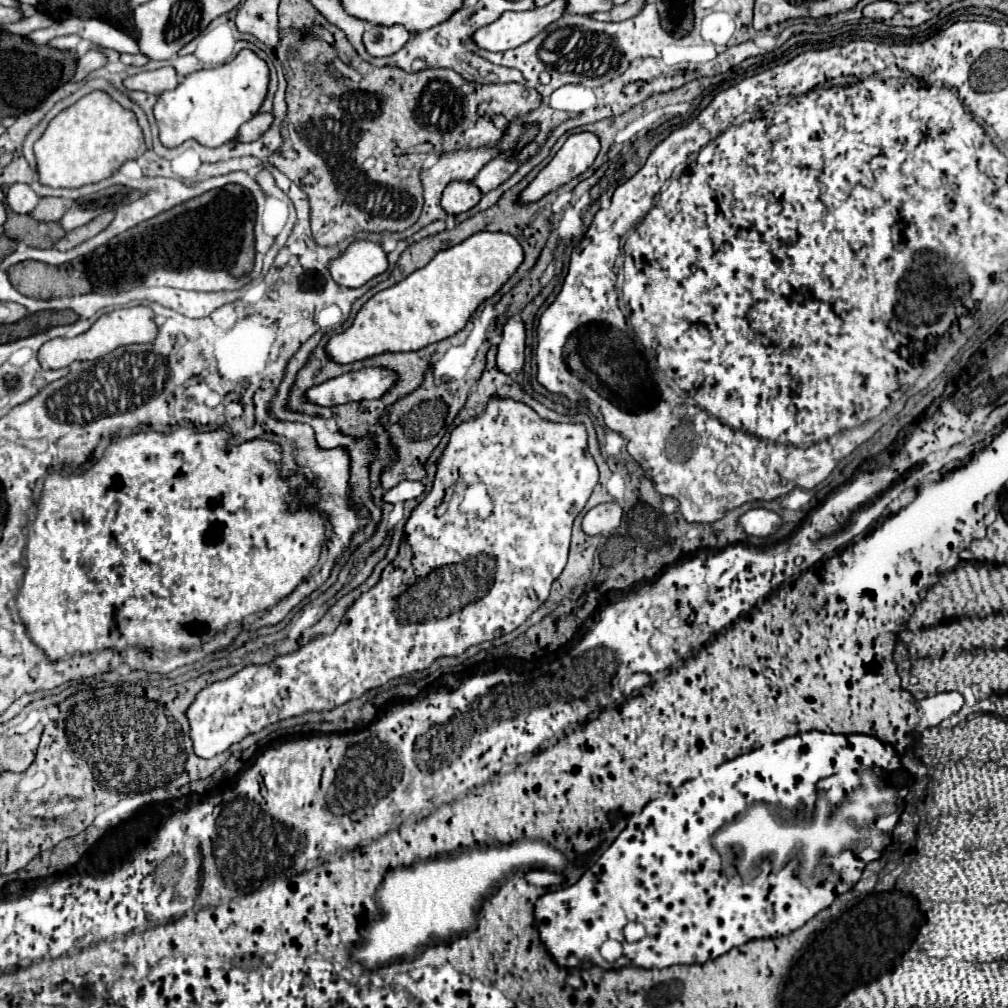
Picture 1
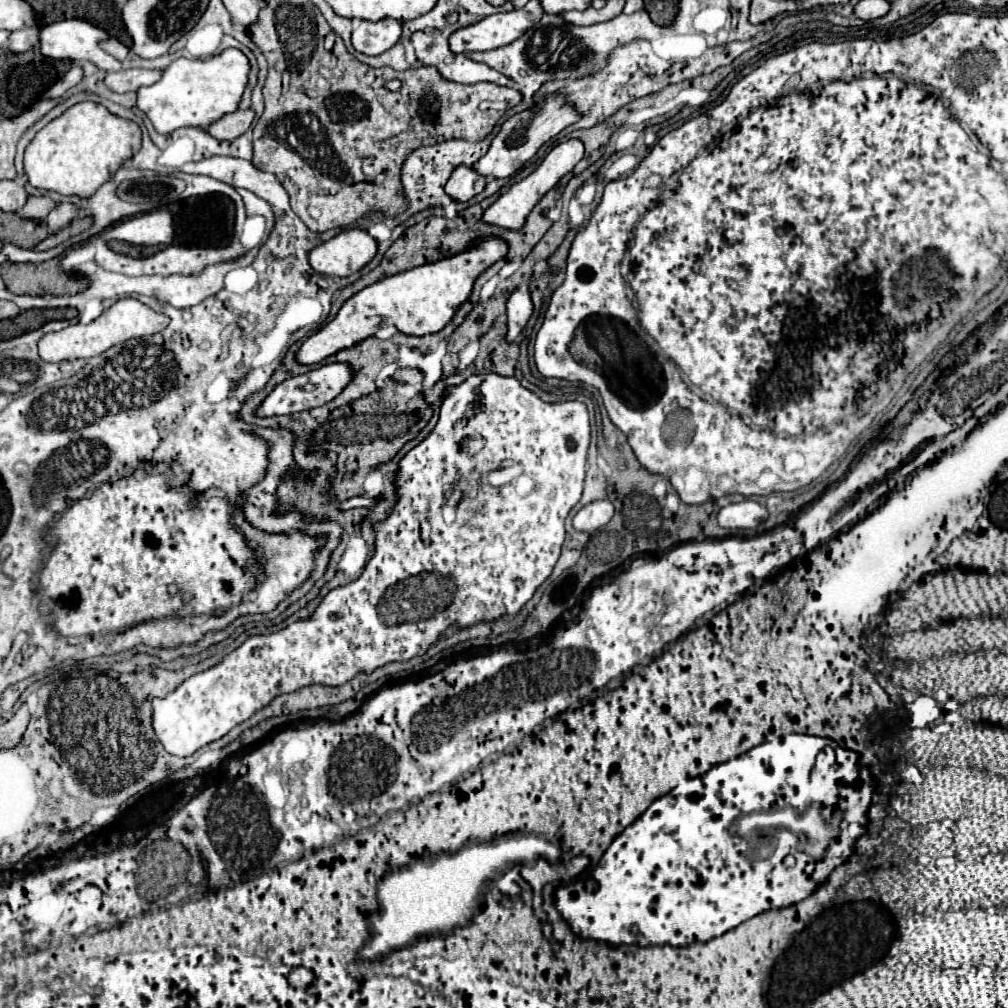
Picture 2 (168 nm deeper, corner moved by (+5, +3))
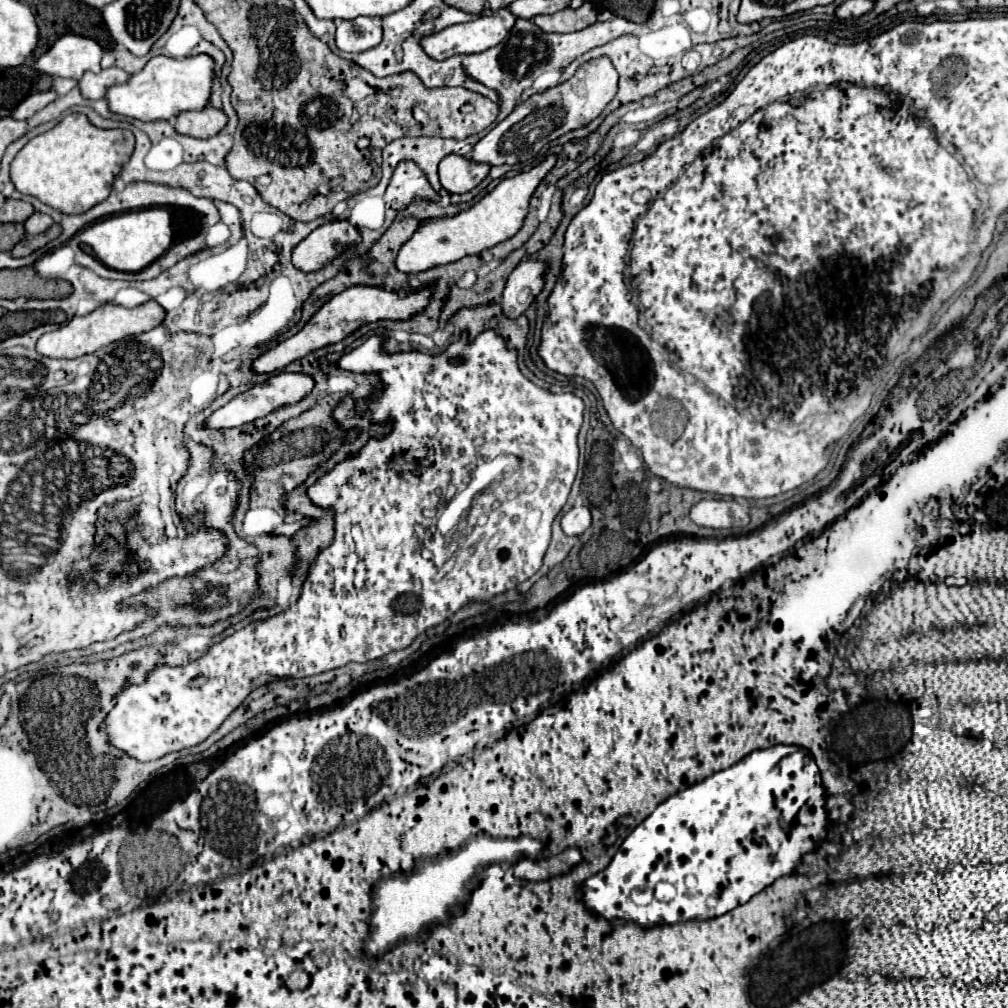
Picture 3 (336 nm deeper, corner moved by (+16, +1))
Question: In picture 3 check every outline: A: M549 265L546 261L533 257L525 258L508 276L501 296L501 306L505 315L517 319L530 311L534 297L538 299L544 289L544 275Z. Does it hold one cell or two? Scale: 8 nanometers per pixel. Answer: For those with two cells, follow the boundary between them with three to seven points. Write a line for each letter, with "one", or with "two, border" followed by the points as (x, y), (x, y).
A: one

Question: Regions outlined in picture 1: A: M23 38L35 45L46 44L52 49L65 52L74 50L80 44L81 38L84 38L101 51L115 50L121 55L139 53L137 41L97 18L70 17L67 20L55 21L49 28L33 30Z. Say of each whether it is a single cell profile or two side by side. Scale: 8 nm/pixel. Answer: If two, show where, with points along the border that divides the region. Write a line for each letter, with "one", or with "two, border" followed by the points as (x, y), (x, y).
A: two, border (80, 39), (75, 34), (65, 34), (55, 36), (45, 43)

